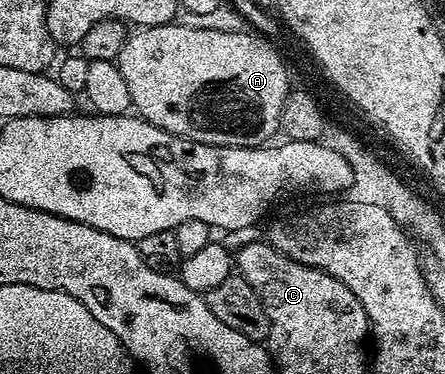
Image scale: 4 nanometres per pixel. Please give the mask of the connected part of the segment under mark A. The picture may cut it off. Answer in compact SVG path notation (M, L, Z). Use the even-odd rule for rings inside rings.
M171 22L160 26L152 26L151 28L139 27L137 30L131 31L127 35L116 63L120 74L124 74L124 83L128 85L128 94L132 94L133 111L141 116L143 120L152 122L152 126L160 126L160 130L168 130L174 136L179 136L192 142L200 142L201 144L215 144L225 148L261 148L269 145L277 137L274 135L279 135L282 126L284 102L292 91L292 76L288 71L288 64L286 68L281 54L270 43L271 41L266 36L255 34L250 30L240 32L200 30L199 28L188 26L184 22Z

